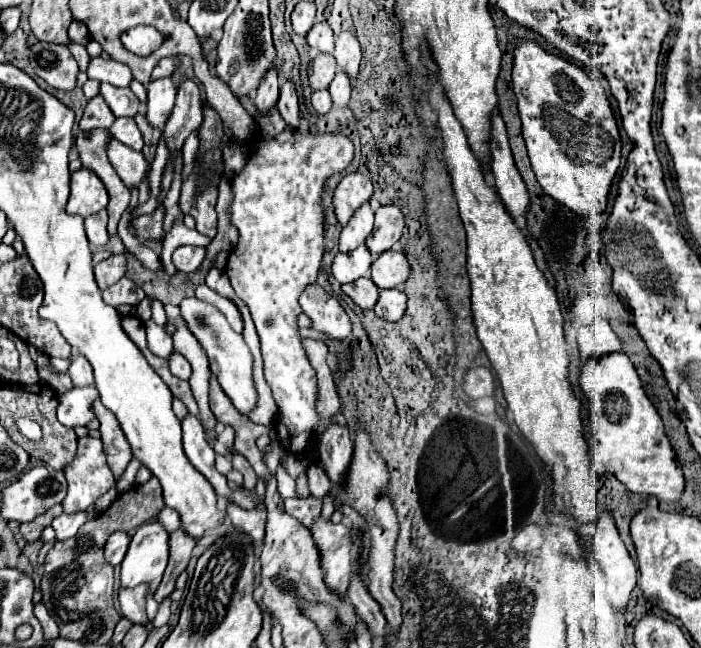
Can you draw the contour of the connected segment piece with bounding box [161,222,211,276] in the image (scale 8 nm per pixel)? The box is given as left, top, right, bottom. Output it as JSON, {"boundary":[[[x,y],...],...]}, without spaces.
{"boundary":[[[177,222],[173,226],[171,232],[165,234],[163,238],[163,244],[161,244],[161,262],[163,262],[163,268],[169,276],[173,276],[173,262],[172,254],[176,248],[181,245],[193,245],[206,248],[211,243],[209,238],[205,238],[203,234],[199,234],[197,230],[189,230],[183,226],[183,222]]]}

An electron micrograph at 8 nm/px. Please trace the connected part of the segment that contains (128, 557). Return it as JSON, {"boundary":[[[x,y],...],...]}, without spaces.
{"boundary":[[[151,520],[139,528],[131,537],[129,550],[125,554],[125,560],[121,562],[121,588],[135,588],[139,584],[147,584],[149,586],[149,594],[147,594],[147,614],[153,620],[155,612],[157,612],[157,602],[155,602],[155,590],[163,578],[165,566],[167,566],[167,556],[169,556],[169,534],[161,528],[161,524],[157,520]]]}

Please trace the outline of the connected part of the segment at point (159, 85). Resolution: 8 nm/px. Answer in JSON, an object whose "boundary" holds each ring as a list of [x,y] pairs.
{"boundary":[[[169,78],[149,82],[147,86],[147,110],[145,118],[153,128],[163,128],[175,102],[177,86]]]}

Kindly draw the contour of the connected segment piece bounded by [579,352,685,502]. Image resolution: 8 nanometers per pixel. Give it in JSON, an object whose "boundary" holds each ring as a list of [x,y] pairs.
{"boundary":[[[611,352],[601,358],[589,358],[581,368],[579,384],[589,400],[587,442],[591,440],[591,454],[615,474],[627,490],[651,494],[663,502],[677,502],[683,494],[683,472],[665,436],[661,416],[647,398],[629,356],[625,352]]]}

